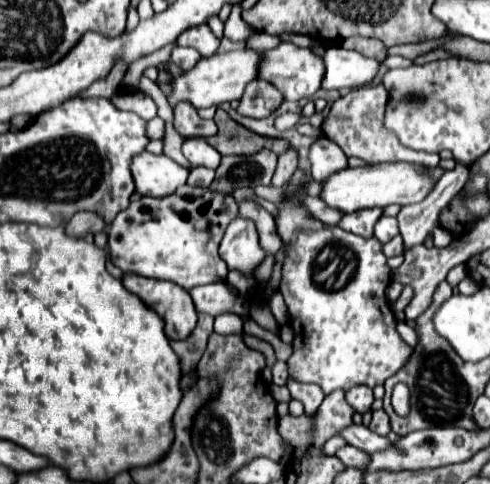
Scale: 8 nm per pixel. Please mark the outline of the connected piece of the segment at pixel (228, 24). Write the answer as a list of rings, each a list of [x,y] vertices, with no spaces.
[[[240,3],[234,4],[229,18],[224,23],[224,36],[233,42],[245,42],[245,39],[254,33],[254,30],[243,21],[239,5]]]

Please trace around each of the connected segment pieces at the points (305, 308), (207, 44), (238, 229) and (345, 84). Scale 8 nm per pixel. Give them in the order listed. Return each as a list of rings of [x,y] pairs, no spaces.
[[[297,169],[293,179],[285,183],[285,199],[277,205],[277,235],[281,235],[281,243],[285,247],[283,263],[281,263],[281,283],[279,291],[289,307],[291,329],[295,331],[295,339],[291,343],[293,353],[287,359],[289,377],[299,383],[317,383],[325,395],[331,391],[349,391],[357,385],[383,385],[385,379],[395,375],[405,359],[411,355],[411,347],[397,333],[397,319],[391,303],[387,303],[385,289],[391,283],[387,261],[377,261],[377,239],[363,239],[359,235],[347,233],[337,225],[325,227],[325,223],[317,223],[317,219],[309,219],[305,207],[301,207],[301,195],[305,195],[305,185],[309,183],[309,175],[303,169]]]
[[[201,25],[201,27],[191,27],[189,31],[183,31],[179,37],[177,37],[177,45],[179,47],[193,47],[197,49],[203,57],[211,57],[217,47],[219,47],[219,39],[211,33],[209,25]]]
[[[243,217],[233,219],[219,245],[219,255],[227,263],[229,271],[241,271],[243,275],[253,275],[253,271],[261,265],[261,261],[267,255],[259,245],[255,223]]]
[[[329,47],[323,61],[327,69],[321,83],[323,89],[355,89],[371,83],[379,73],[379,61],[343,47]]]

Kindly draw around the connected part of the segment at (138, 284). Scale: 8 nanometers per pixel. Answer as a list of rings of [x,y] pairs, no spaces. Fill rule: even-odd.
[[[129,273],[123,275],[121,283],[161,315],[165,321],[165,335],[169,339],[187,339],[191,335],[197,325],[197,311],[191,295],[183,287],[171,281],[157,281]]]

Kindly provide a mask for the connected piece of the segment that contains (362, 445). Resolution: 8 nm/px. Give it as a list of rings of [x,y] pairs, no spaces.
[[[349,425],[345,431],[341,431],[341,437],[345,437],[353,447],[365,451],[365,453],[377,453],[383,451],[385,447],[393,447],[393,443],[387,437],[381,437],[367,429],[365,425]]]

